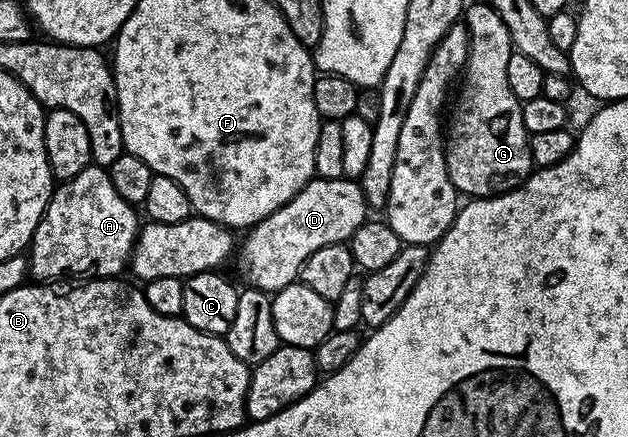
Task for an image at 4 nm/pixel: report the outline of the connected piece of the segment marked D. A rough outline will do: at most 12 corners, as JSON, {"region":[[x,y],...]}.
{"region":[[316,177],[238,245],[275,295],[369,213],[359,180]]}

